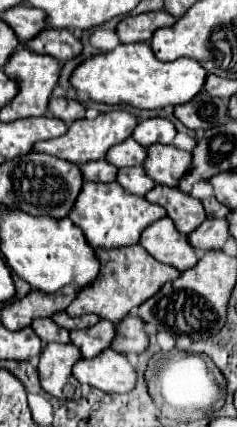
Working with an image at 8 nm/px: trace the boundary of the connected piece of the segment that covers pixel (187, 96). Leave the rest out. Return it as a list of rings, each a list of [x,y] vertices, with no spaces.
[[[147,42],[119,44],[107,54],[97,54],[85,60],[71,76],[75,90],[87,92],[91,100],[103,104],[129,104],[141,110],[159,110],[165,106],[179,106],[191,102],[207,80],[209,72],[191,58],[179,58],[177,62],[161,62],[155,58]]]

